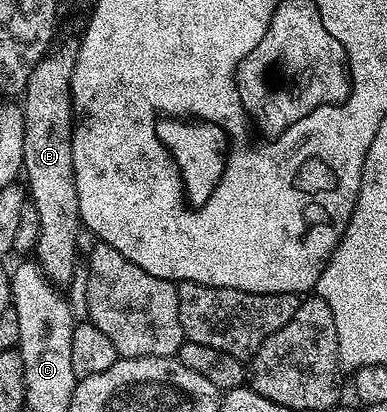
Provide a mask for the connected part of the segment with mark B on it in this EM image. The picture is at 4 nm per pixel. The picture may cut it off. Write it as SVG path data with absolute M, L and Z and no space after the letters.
M66 40L55 43L50 51L31 72L28 78L24 98L26 104L21 105L22 125L24 126L24 146L22 147L22 172L25 187L28 189L29 203L34 205L39 215L39 238L36 247L36 262L42 273L55 286L70 284L74 280L74 263L78 256L78 228L80 232L80 206L74 181L74 163L72 162L72 138L74 137L74 120L72 119L72 97L70 83L78 57L78 44Z

